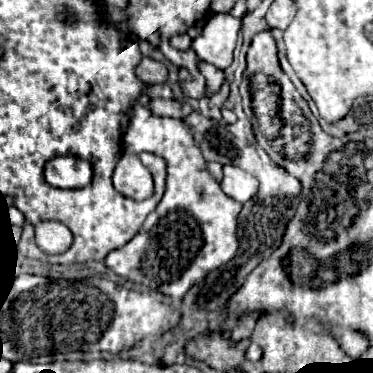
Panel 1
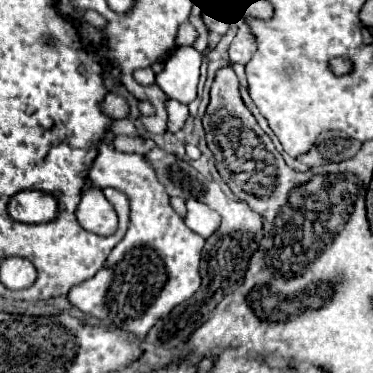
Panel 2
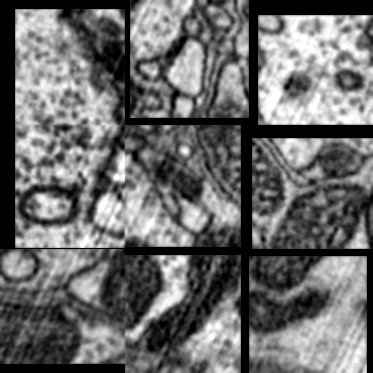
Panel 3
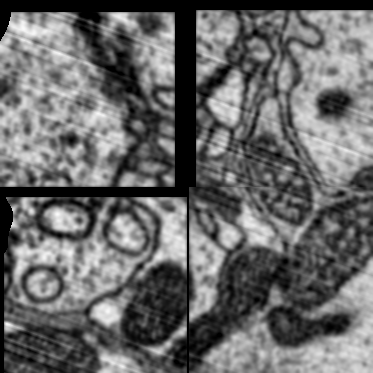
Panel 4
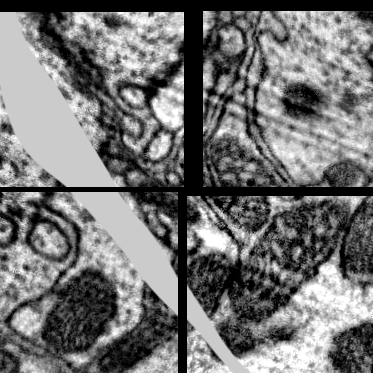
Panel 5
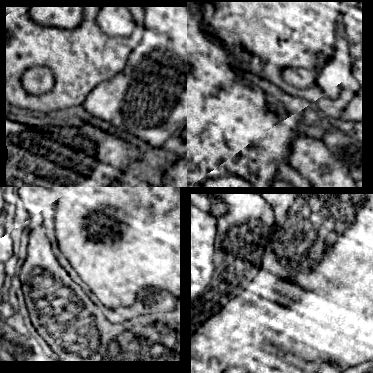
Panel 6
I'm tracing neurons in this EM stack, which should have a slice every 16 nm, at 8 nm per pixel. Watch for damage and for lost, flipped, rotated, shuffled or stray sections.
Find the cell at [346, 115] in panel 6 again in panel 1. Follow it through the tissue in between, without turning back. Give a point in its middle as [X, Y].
[215, 77]

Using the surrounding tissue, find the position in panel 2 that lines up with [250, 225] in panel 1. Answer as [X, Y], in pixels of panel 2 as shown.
[214, 260]

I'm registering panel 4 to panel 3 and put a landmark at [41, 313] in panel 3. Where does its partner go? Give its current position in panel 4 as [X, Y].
[61, 335]

